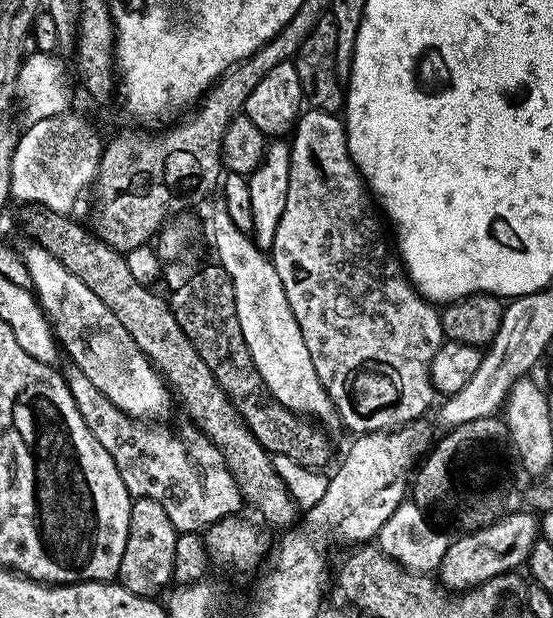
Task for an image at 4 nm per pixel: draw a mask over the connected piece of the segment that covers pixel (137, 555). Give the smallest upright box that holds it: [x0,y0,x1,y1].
[117,498,178,598]

